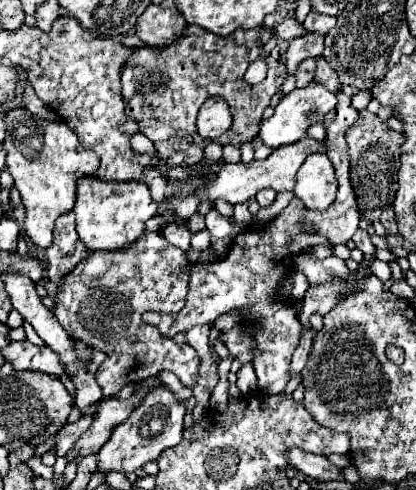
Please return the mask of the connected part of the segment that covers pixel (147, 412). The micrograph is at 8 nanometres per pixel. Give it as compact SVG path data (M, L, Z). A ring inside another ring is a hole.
M168 388L160 390L160 394L148 394L148 398L144 398L144 402L140 404L140 410L134 410L132 418L128 418L128 422L120 424L112 432L108 446L104 446L104 450L100 450L100 454L96 456L98 458L96 470L102 474L108 474L112 470L128 474L138 470L142 464L156 460L166 448L172 448L180 442L184 416L186 416L184 402L178 402Z

